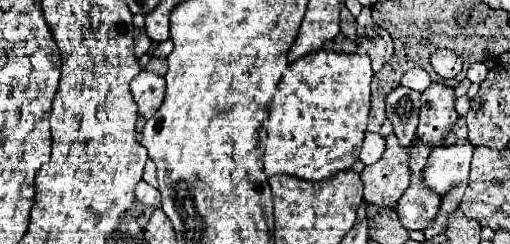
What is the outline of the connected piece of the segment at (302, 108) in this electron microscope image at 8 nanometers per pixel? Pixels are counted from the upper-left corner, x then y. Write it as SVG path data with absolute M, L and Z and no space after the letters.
M311 52L295 60L283 72L279 82L279 96L273 98L265 144L265 174L289 174L311 182L327 180L337 172L351 170L359 160L363 144L373 70L365 54L337 54L337 52Z

